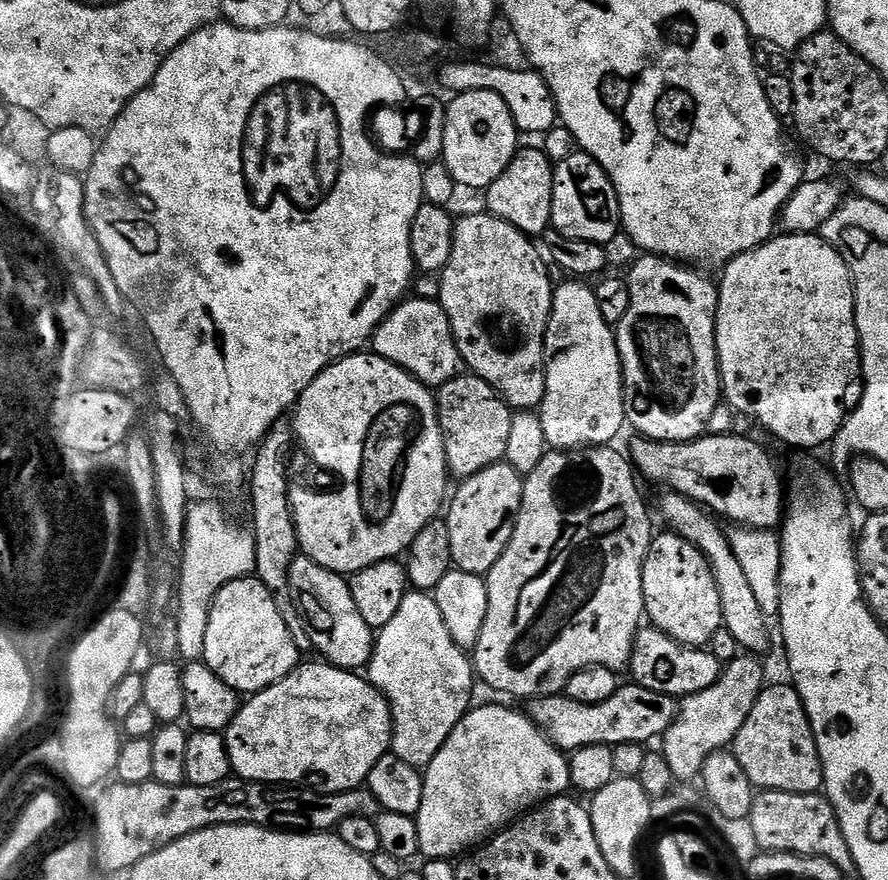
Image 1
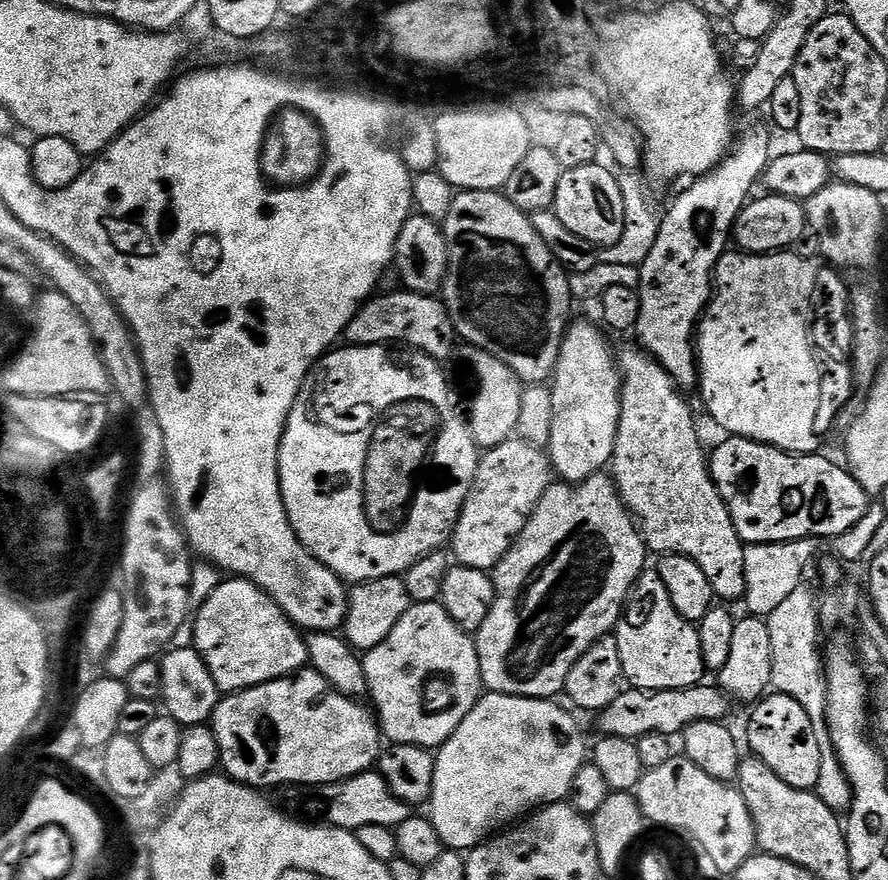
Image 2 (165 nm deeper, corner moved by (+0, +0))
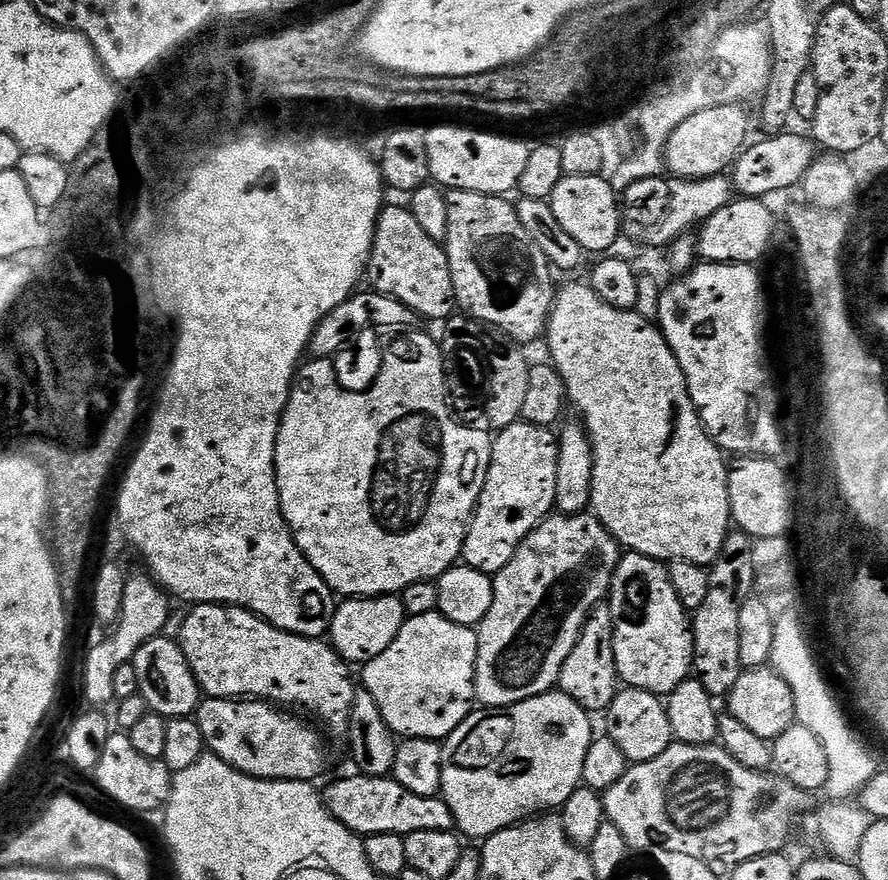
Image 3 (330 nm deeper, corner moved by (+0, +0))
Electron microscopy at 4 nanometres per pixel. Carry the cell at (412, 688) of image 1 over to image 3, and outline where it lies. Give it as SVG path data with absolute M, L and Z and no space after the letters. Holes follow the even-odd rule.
M439 612L407 617L398 638L378 658L363 665L362 686L374 694L386 726L397 737L443 742L474 710L476 700L476 628L458 626Z

